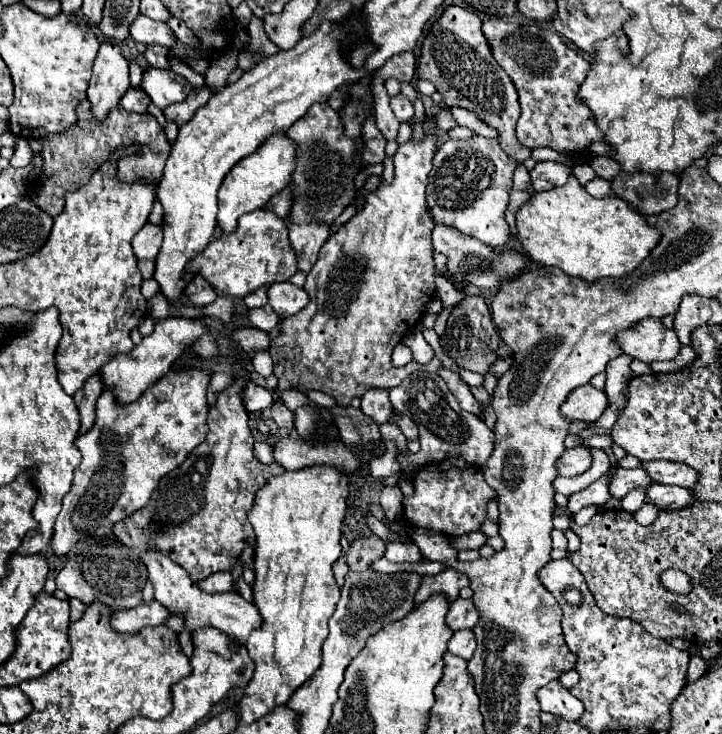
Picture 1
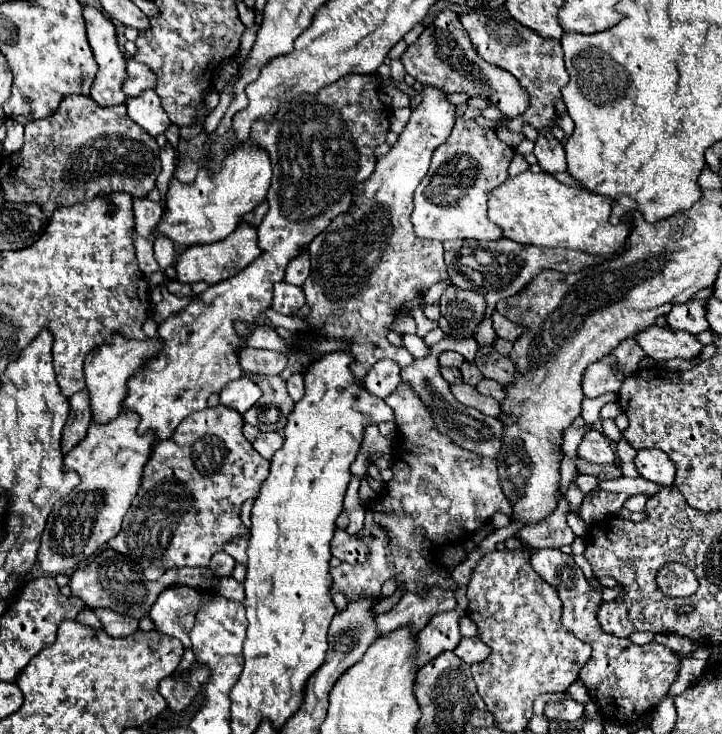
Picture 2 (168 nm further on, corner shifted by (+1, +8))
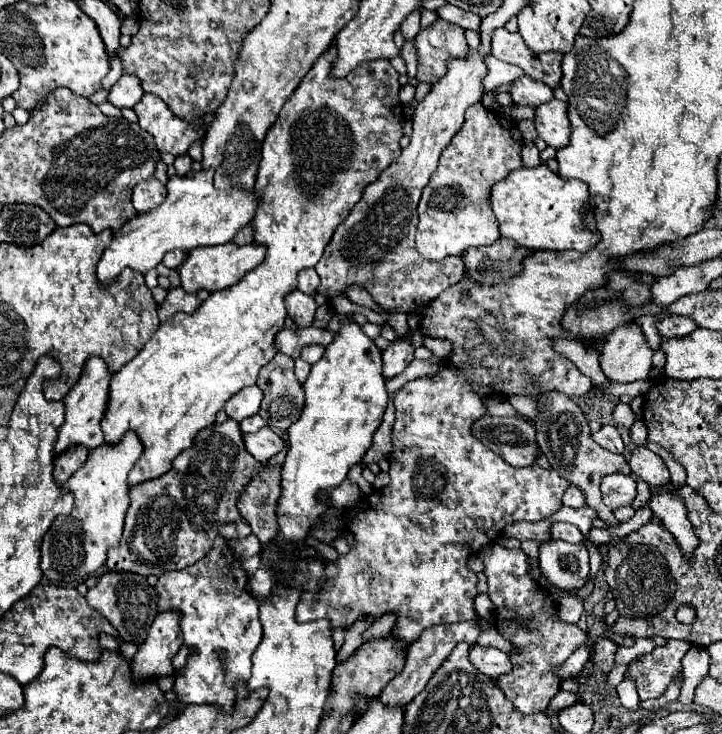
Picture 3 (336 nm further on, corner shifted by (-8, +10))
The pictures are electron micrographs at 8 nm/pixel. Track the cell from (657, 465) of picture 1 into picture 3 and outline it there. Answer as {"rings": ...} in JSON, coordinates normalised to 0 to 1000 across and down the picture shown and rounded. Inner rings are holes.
{"rings":[[[886,608],[886,610],[881,610],[875,616],[870,632],[873,632],[875,646],[881,651],[892,654],[900,665],[903,662],[917,662],[917,659],[922,659],[928,654],[928,643],[920,635],[917,624],[911,619],[906,619],[906,616],[900,616],[892,608]]]}

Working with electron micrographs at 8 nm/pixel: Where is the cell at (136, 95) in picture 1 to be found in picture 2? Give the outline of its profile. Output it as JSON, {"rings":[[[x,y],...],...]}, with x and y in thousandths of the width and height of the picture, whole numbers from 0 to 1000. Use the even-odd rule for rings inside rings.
{"rings":[[[201,123],[201,128],[190,134],[176,134],[173,144],[176,144],[176,155],[206,183],[217,185],[231,177],[234,158],[223,147],[223,134],[212,128],[212,123]]]}

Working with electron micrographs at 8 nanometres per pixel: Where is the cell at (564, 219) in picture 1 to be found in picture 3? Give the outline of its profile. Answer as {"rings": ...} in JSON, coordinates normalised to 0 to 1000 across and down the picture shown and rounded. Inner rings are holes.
{"rings":[[[748,223],[742,229],[723,226],[717,232],[709,232],[706,240],[701,240],[698,245],[687,248],[679,256],[679,283],[693,302],[693,319],[734,341],[812,343],[817,335],[823,335],[828,330],[828,322],[823,322],[823,300],[817,300],[817,294],[806,297],[809,275],[812,275],[812,251],[806,251],[803,245],[778,245],[773,243],[773,237],[762,234],[756,223]]]}

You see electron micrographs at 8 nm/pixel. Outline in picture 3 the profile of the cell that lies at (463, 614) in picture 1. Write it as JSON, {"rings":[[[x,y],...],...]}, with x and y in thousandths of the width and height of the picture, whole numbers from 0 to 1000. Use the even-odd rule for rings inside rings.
{"rings":[[[634,847],[634,850],[609,850],[607,856],[593,856],[590,861],[584,861],[584,872],[579,872],[579,877],[573,877],[573,883],[568,883],[568,894],[562,896],[562,907],[560,913],[546,921],[535,937],[529,937],[524,956],[529,956],[537,965],[548,965],[548,962],[562,962],[579,943],[584,943],[584,937],[590,935],[590,929],[598,924],[598,918],[607,913],[607,907],[612,905],[612,899],[626,888],[626,883],[634,875],[648,875],[657,877],[665,866],[665,850],[662,847]]]}

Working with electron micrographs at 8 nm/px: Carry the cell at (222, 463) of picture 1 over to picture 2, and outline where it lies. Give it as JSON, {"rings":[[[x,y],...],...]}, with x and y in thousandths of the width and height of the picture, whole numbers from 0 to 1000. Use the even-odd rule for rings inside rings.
{"rings":[[[309,550],[281,556],[262,564],[240,589],[237,597],[223,599],[198,640],[195,668],[181,684],[170,706],[168,725],[148,741],[159,752],[179,757],[198,774],[251,774],[251,771],[289,771],[298,752],[309,749],[314,738],[328,730],[342,730],[345,719],[334,711],[331,698],[339,681],[356,678],[361,657],[370,651],[375,629],[361,624],[356,613],[337,594],[337,567]]]}

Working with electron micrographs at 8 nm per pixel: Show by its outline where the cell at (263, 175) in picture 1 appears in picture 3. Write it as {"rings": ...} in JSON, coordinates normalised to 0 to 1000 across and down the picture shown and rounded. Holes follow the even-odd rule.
{"rings":[[[260,234],[258,240],[238,240],[230,251],[233,267],[230,272],[211,283],[208,289],[188,292],[183,300],[166,308],[158,319],[155,330],[144,341],[136,362],[133,381],[141,392],[152,390],[172,365],[183,365],[194,373],[216,365],[230,343],[235,341],[266,341],[277,335],[299,335],[313,332],[324,324],[324,319],[341,308],[341,300],[352,294],[352,259],[349,262],[324,262],[324,267],[313,267],[313,262],[302,262],[294,251],[296,234]]]}

